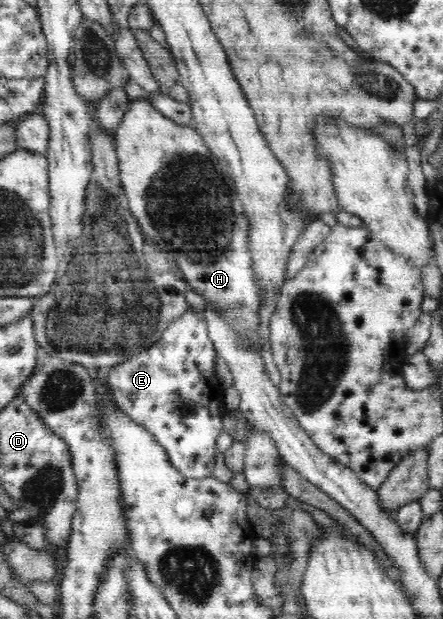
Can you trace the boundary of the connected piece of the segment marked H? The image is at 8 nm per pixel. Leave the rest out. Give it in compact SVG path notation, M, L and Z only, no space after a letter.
M142 98L130 102L114 133L120 182L130 212L140 225L142 234L158 249L173 253L191 290L202 294L206 304L224 315L230 323L228 327L234 333L248 337L253 344L250 349L261 352L257 313L262 301L261 290L253 273L249 253L249 220L232 178L210 153L194 126L178 125Z

